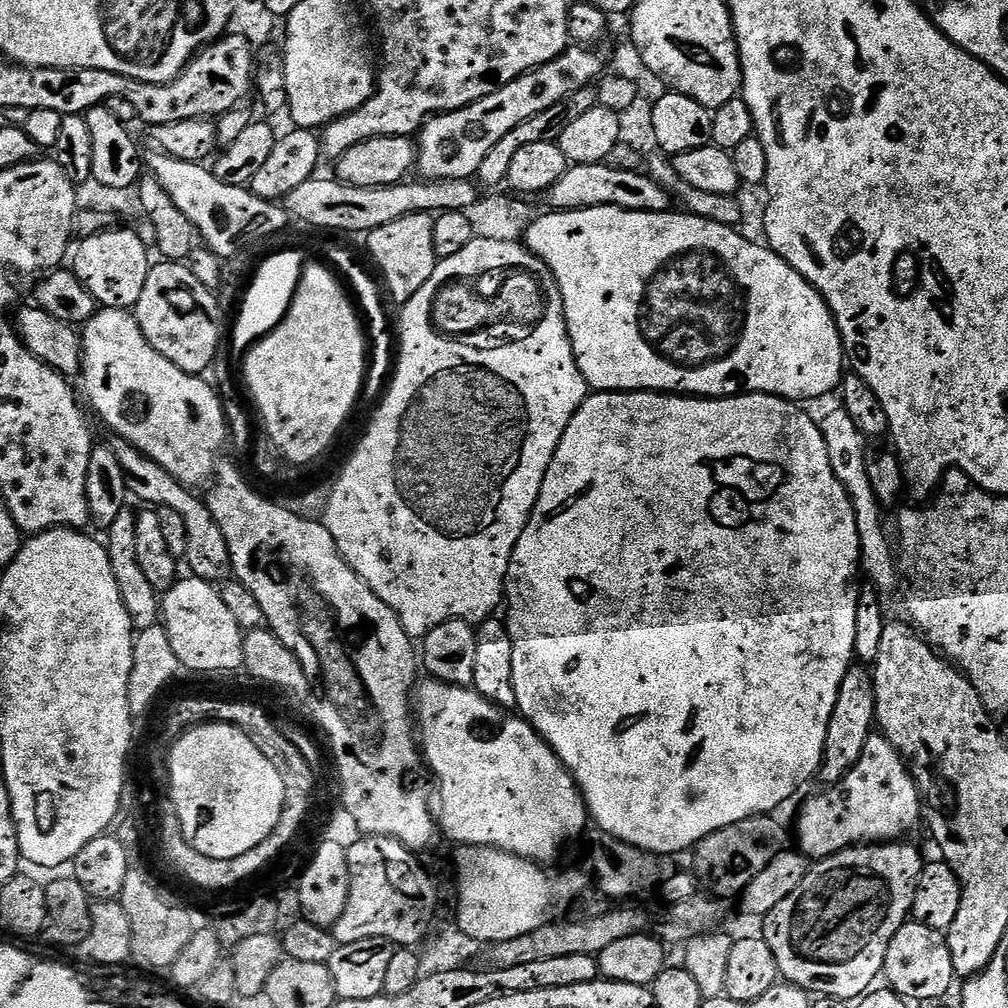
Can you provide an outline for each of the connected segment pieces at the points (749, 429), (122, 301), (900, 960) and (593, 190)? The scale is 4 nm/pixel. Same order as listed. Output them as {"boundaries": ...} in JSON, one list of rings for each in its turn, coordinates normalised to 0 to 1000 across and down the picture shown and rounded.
{"boundaries":[[[[588,388],[588,389],[587,389],[587,390],[586,390],[586,391],[584,391],[584,392],[583,392],[583,394],[581,394],[581,396],[579,396],[579,398],[578,398],[578,399],[577,399],[577,403],[576,403],[576,404],[575,404],[575,405],[574,405],[574,407],[573,407],[573,408],[571,408],[571,410],[570,410],[570,411],[569,411],[569,415],[568,415],[568,416],[567,416],[567,418],[566,418],[566,419],[565,419],[565,423],[562,423],[562,431],[558,431],[558,438],[554,438],[554,446],[553,446],[553,447],[552,447],[552,449],[551,449],[551,450],[550,450],[550,454],[549,454],[549,455],[548,455],[548,457],[547,457],[547,458],[546,458],[546,462],[545,462],[545,463],[544,463],[544,465],[543,465],[543,466],[542,466],[542,474],[541,474],[541,475],[540,475],[540,477],[539,477],[539,478],[538,478],[538,486],[537,486],[537,487],[536,487],[536,489],[535,489],[535,490],[534,490],[534,498],[533,498],[533,499],[532,499],[532,501],[531,501],[531,502],[530,502],[530,506],[529,506],[529,507],[528,507],[528,509],[527,509],[527,510],[526,510],[526,514],[525,514],[525,515],[524,515],[524,521],[523,521],[523,522],[522,522],[522,526],[518,526],[518,534],[514,534],[514,542],[510,542],[510,550],[509,550],[509,551],[508,551],[508,557],[507,557],[507,558],[506,558],[506,562],[505,562],[505,563],[504,563],[504,574],[503,574],[503,575],[501,575],[501,576],[500,576],[500,590],[501,590],[501,592],[502,592],[502,603],[503,603],[503,599],[504,599],[504,611],[503,611],[503,610],[502,610],[502,618],[503,618],[503,620],[504,620],[504,628],[505,628],[505,629],[506,629],[506,633],[507,633],[507,634],[508,634],[508,636],[509,636],[509,637],[510,637],[510,688],[511,688],[511,689],[512,689],[512,702],[513,702],[513,703],[514,703],[514,706],[515,706],[515,709],[517,709],[517,710],[519,710],[519,711],[520,711],[520,713],[521,713],[521,714],[523,714],[523,715],[524,715],[524,717],[525,717],[525,718],[527,718],[527,719],[528,719],[528,722],[529,722],[529,724],[531,724],[531,725],[532,725],[532,727],[534,727],[534,729],[536,729],[536,731],[537,731],[537,732],[539,732],[539,734],[541,734],[541,736],[542,736],[542,737],[543,737],[543,738],[544,738],[544,739],[546,739],[546,741],[548,741],[548,743],[549,743],[549,744],[550,744],[550,748],[554,748],[554,752],[555,752],[555,753],[556,753],[556,755],[557,755],[557,756],[559,756],[559,758],[560,758],[560,759],[561,759],[561,760],[562,760],[562,764],[563,764],[563,765],[563,765],[563,766],[564,766],[564,768],[565,768],[565,769],[567,769],[567,770],[568,770],[568,771],[569,771],[569,773],[571,773],[571,778],[572,778],[572,780],[573,780],[573,781],[574,781],[574,782],[575,782],[575,786],[576,786],[576,788],[578,788],[578,790],[579,790],[579,799],[580,799],[580,800],[582,800],[582,802],[583,802],[583,809],[584,809],[584,811],[586,811],[586,813],[587,813],[587,813],[588,813],[588,814],[589,814],[589,817],[592,817],[592,819],[593,819],[593,820],[595,820],[595,821],[596,821],[596,823],[597,823],[597,824],[599,824],[599,825],[603,825],[603,826],[599,826],[599,827],[602,827],[602,828],[603,828],[603,829],[604,829],[604,830],[606,830],[606,832],[609,832],[609,833],[615,833],[615,834],[617,834],[617,836],[619,836],[619,837],[628,837],[628,838],[629,838],[629,839],[633,839],[633,840],[634,840],[634,841],[636,841],[636,842],[637,842],[637,843],[641,843],[641,844],[642,844],[642,845],[647,845],[647,846],[648,846],[648,847],[650,847],[650,849],[654,849],[654,850],[656,850],[656,851],[662,851],[662,849],[667,849],[667,848],[669,848],[669,847],[670,847],[670,845],[679,845],[679,844],[681,844],[681,843],[682,843],[682,841],[683,841],[683,844],[684,844],[684,843],[687,843],[687,842],[689,842],[689,840],[690,840],[690,838],[691,838],[691,837],[693,837],[693,836],[694,836],[694,834],[695,834],[695,833],[699,833],[699,832],[700,832],[700,830],[702,830],[702,829],[703,829],[703,828],[704,828],[704,827],[708,827],[708,826],[709,826],[709,825],[711,825],[711,824],[712,824],[712,823],[716,823],[716,822],[717,822],[717,821],[719,821],[719,820],[720,820],[720,819],[728,819],[728,815],[736,815],[736,814],[737,814],[737,813],[739,813],[739,813],[740,813],[740,812],[744,812],[744,811],[745,811],[745,810],[756,810],[756,809],[759,809],[759,808],[766,808],[766,807],[769,807],[769,805],[768,805],[768,804],[769,804],[769,802],[770,802],[770,801],[772,801],[772,800],[773,800],[773,798],[778,798],[778,797],[780,797],[780,796],[781,796],[781,794],[782,794],[782,793],[784,793],[784,792],[785,792],[785,790],[786,790],[786,789],[788,789],[788,788],[789,788],[789,786],[790,786],[790,785],[792,785],[792,784],[793,784],[793,782],[794,782],[794,781],[796,781],[796,780],[797,780],[797,778],[798,778],[798,777],[800,777],[800,776],[801,776],[801,774],[802,774],[802,773],[804,773],[804,772],[805,772],[805,770],[806,770],[806,773],[807,773],[807,771],[809,771],[809,770],[810,770],[810,769],[811,769],[811,767],[813,767],[813,764],[813,764],[813,757],[814,757],[814,756],[815,756],[815,752],[816,752],[816,751],[817,751],[817,741],[818,741],[818,740],[819,740],[819,720],[823,720],[823,708],[827,708],[827,696],[831,696],[831,685],[832,685],[832,684],[833,684],[833,682],[834,682],[834,681],[835,681],[835,673],[839,673],[839,669],[840,669],[840,668],[841,668],[841,665],[842,665],[842,663],[844,663],[844,662],[845,662],[845,660],[846,660],[846,658],[847,658],[847,645],[848,645],[848,607],[849,607],[849,606],[850,606],[850,605],[851,605],[851,599],[852,599],[852,593],[853,593],[853,588],[854,588],[854,584],[853,584],[853,583],[852,583],[852,582],[850,582],[850,583],[849,583],[849,570],[851,570],[851,569],[852,569],[852,570],[854,570],[854,567],[855,567],[855,557],[854,557],[854,555],[853,555],[853,531],[852,531],[852,530],[851,530],[851,518],[850,518],[850,517],[849,517],[849,511],[848,511],[848,510],[847,510],[847,502],[846,502],[846,501],[845,501],[845,499],[844,499],[844,498],[843,498],[843,494],[842,494],[842,493],[841,493],[841,491],[840,491],[840,490],[839,490],[839,482],[835,482],[835,478],[831,478],[831,470],[827,470],[827,462],[823,462],[823,450],[819,450],[819,438],[818,438],[818,438],[817,438],[817,436],[816,436],[816,435],[815,435],[815,427],[814,427],[814,426],[813,426],[813,422],[813,422],[813,420],[811,420],[811,418],[810,418],[810,417],[809,417],[809,416],[808,416],[808,417],[807,417],[807,418],[806,418],[806,417],[805,417],[805,415],[804,415],[804,414],[802,414],[802,413],[801,413],[801,411],[800,411],[800,410],[798,410],[798,409],[797,409],[797,407],[796,407],[796,406],[794,406],[794,405],[797,405],[797,404],[794,404],[794,403],[791,403],[791,402],[790,402],[790,401],[789,401],[789,400],[787,400],[787,398],[784,398],[784,397],[777,397],[777,396],[776,396],[776,394],[775,394],[775,393],[759,393],[759,392],[758,392],[758,390],[756,390],[756,389],[748,389],[748,390],[745,390],[745,391],[735,391],[735,392],[732,392],[732,393],[724,393],[724,394],[721,394],[721,395],[684,395],[684,394],[682,394],[682,393],[680,393],[680,392],[678,392],[678,391],[660,391],[660,390],[657,390],[657,389],[592,389],[592,388]]],[[[114,226],[82,235],[78,239],[80,242],[74,243],[69,266],[75,271],[81,284],[85,284],[89,292],[93,292],[96,303],[131,308],[134,307],[137,296],[141,296],[141,284],[145,284],[149,265],[149,257],[147,258],[149,246],[141,240],[141,236],[134,228],[127,227],[126,230],[123,226]]],[[[898,915],[887,927],[883,942],[879,942],[876,971],[881,971],[880,979],[890,984],[902,994],[908,992],[933,992],[944,980],[944,972],[949,971],[946,954],[942,950],[940,930],[923,919],[908,915]]],[[[602,161],[564,165],[558,177],[554,177],[554,181],[550,181],[550,185],[546,185],[538,194],[538,198],[545,202],[543,205],[553,210],[568,210],[593,204],[609,204],[626,210],[662,210],[668,205],[666,197],[668,195],[663,188],[638,170],[607,168]]]]}

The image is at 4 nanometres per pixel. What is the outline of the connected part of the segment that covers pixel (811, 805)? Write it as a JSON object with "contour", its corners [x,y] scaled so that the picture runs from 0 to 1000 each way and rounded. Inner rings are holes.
{"contour":[[[867,728],[859,736],[855,744],[855,752],[838,768],[831,777],[818,781],[817,786],[806,790],[794,802],[794,811],[790,813],[790,833],[793,844],[803,854],[818,853],[821,849],[831,847],[840,841],[848,841],[855,837],[872,837],[874,835],[893,835],[909,820],[915,817],[915,795],[913,786],[901,759],[887,744],[887,740],[878,730]]]}

